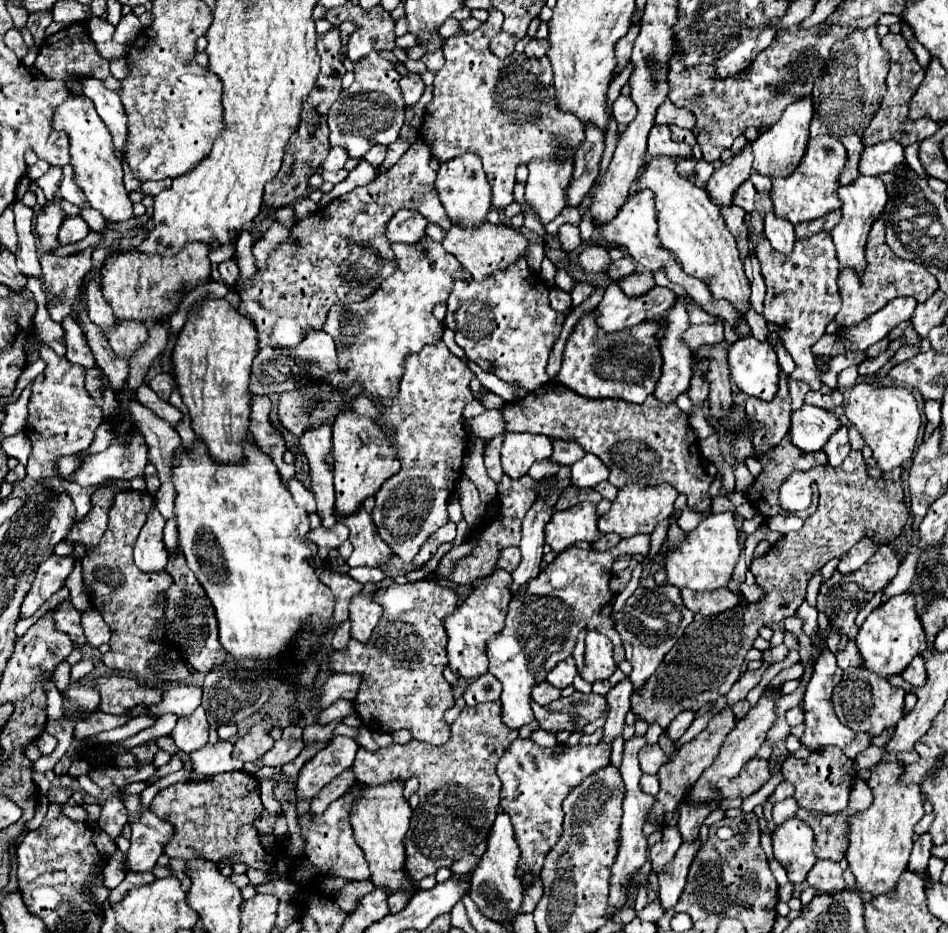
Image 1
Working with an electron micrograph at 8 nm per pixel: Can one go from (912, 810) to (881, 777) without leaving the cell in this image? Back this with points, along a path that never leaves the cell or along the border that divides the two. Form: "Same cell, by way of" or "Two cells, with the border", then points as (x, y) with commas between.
Same cell, by way of (890, 803)

